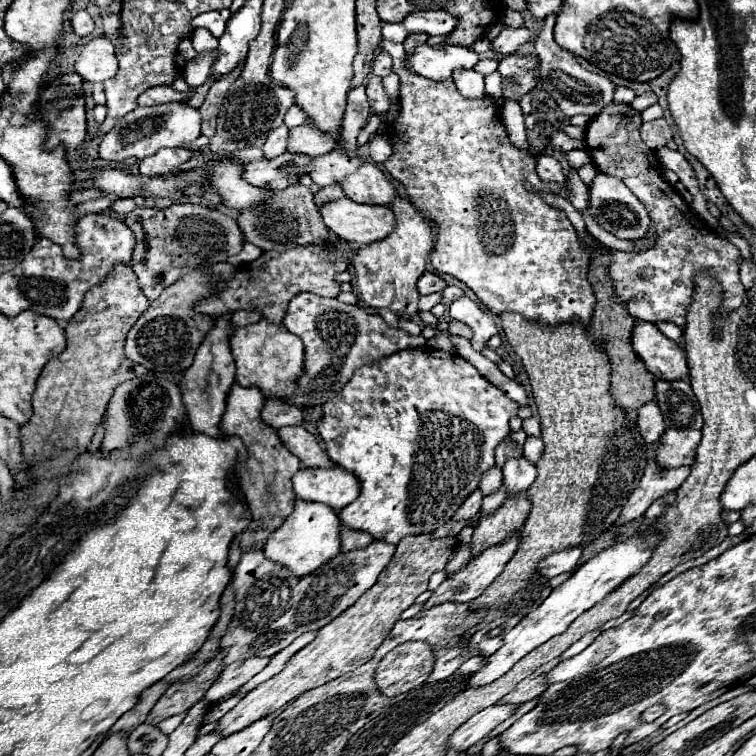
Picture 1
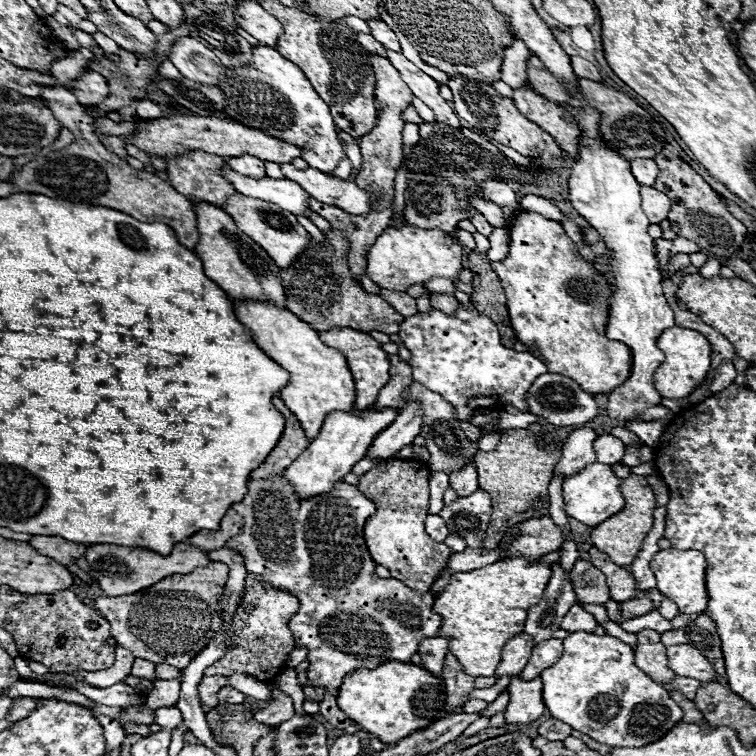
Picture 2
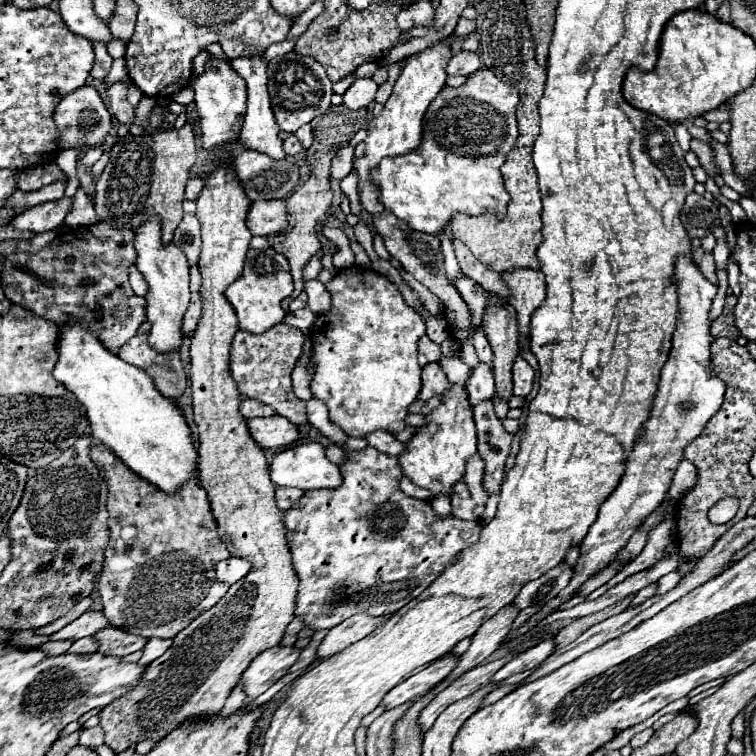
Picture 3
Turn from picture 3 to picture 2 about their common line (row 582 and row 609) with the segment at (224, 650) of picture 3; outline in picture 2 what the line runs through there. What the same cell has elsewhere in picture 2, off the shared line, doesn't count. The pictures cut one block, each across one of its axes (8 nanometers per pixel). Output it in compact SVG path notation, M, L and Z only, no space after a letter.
M248 574L244 580L244 600L240 600L234 616L232 616L232 646L228 648L226 656L222 660L226 662L216 662L204 670L204 676L198 684L198 698L204 710L210 710L218 706L218 690L222 684L226 684L226 678L232 676L234 672L250 674L258 678L260 682L270 682L278 676L278 672L284 668L286 658L290 650L294 648L294 638L288 628L288 620L298 612L298 600L296 596L276 590L270 584L266 584L260 576Z

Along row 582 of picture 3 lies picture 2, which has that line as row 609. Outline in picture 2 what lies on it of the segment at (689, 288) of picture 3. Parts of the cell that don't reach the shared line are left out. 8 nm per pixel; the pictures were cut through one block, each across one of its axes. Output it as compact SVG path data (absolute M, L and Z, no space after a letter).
M576 604L566 612L566 616L560 622L560 628L568 630L568 632L576 632L576 628L584 628L586 632L592 632L596 626L598 626L596 618L588 612L584 612L584 608L580 608Z

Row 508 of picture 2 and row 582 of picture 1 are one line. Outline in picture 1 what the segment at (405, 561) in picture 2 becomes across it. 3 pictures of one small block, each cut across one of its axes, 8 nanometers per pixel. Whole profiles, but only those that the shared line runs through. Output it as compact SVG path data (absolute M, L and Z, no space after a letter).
M418 534L400 540L394 558L388 564L388 570L380 574L378 582L368 592L364 592L348 610L344 610L344 614L328 622L328 626L320 628L316 638L298 654L294 654L280 674L248 692L232 710L228 710L216 724L216 730L222 736L234 734L236 730L242 730L244 726L256 722L256 718L264 718L280 710L314 686L322 686L324 682L330 682L332 678L348 674L366 664L380 642L384 642L384 638L388 636L388 630L392 630L392 622L396 622L396 618L400 618L400 614L408 606L412 606L414 600L428 588L428 578L434 572L444 570L446 560L456 546L458 542L454 536L436 538L434 534Z

